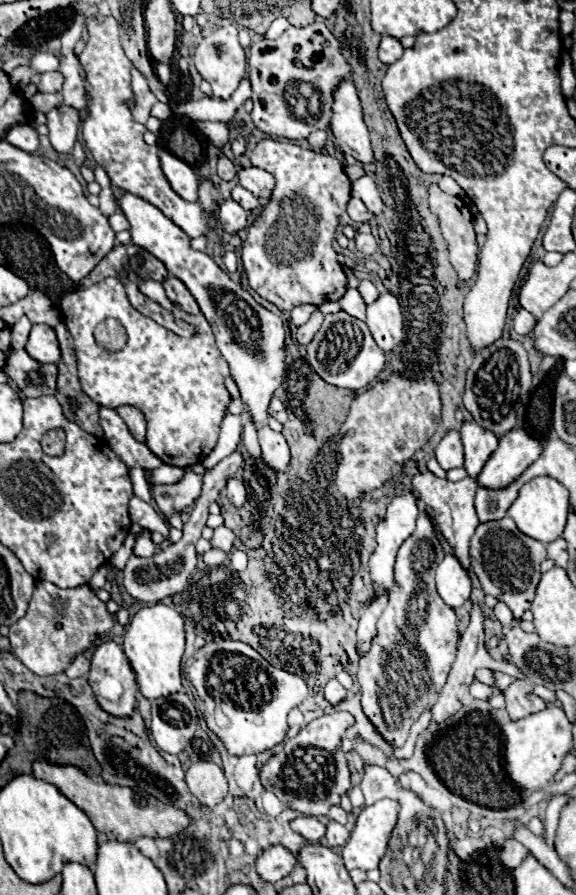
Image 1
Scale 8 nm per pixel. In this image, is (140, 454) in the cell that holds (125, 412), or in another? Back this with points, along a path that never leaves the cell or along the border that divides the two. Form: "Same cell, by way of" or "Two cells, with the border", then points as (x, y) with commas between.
Two cells, with the border (116, 409), (118, 415), (126, 422), (132, 437), (140, 443), (145, 442)

